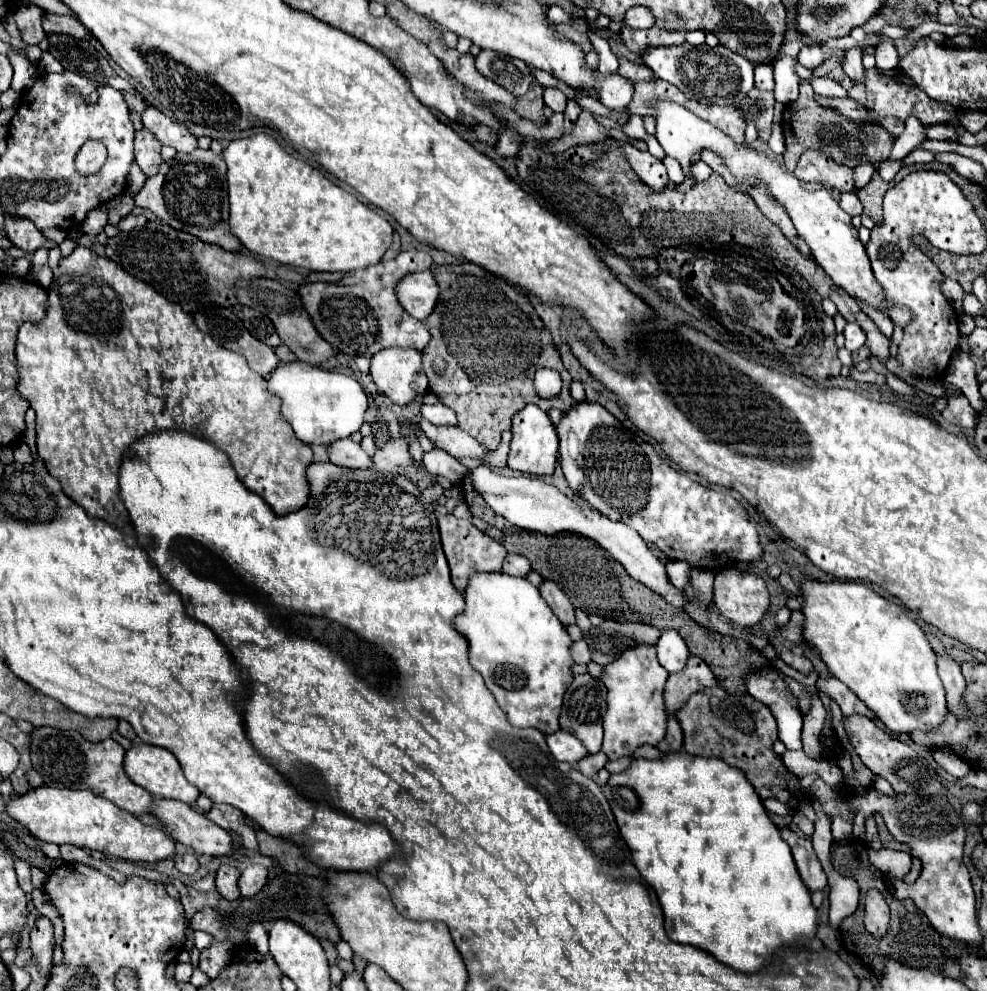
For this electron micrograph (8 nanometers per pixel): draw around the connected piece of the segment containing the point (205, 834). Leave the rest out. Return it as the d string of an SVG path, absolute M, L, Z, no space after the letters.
M155 800L153 802L153 814L159 822L163 822L165 830L173 836L175 842L181 842L185 846L191 846L195 850L195 854L209 854L215 858L221 856L229 856L233 852L233 838L227 830L223 830L221 826L217 826L215 822L211 822L205 814L195 812L189 804L177 802L177 800Z

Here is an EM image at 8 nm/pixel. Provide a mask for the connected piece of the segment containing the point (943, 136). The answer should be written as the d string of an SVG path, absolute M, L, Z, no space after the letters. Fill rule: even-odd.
M933 124L933 128L925 128L925 134L929 140L957 140L957 134L947 124Z

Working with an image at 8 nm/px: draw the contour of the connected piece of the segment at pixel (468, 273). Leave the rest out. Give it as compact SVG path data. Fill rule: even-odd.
M471 262L437 266L433 274L441 286L441 298L433 314L423 322L431 332L431 342L421 352L429 390L439 402L455 410L461 430L495 450L501 442L501 432L511 430L513 416L535 398L539 402L533 390L535 370L565 366L529 298L509 286L507 280ZM437 354L447 362L447 370L441 376L431 370L431 358Z

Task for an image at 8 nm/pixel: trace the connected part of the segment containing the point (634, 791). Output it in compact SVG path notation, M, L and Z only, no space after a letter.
M671 752L659 760L637 758L625 772L611 776L603 792L631 850L633 864L657 892L671 940L711 952L723 964L751 974L781 968L781 950L799 948L801 940L817 936L819 912L811 904L809 888L797 874L791 848L737 768L717 758L681 752Z

